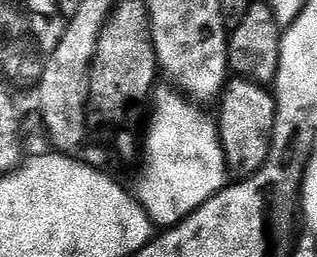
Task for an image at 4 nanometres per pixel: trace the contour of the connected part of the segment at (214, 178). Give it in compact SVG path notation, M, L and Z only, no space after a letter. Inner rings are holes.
M179 90L171 91L155 93L156 109L148 124L148 136L146 132L142 140L144 169L134 187L136 201L147 210L153 225L164 230L175 228L230 180L217 121L211 120L197 101L189 100Z

